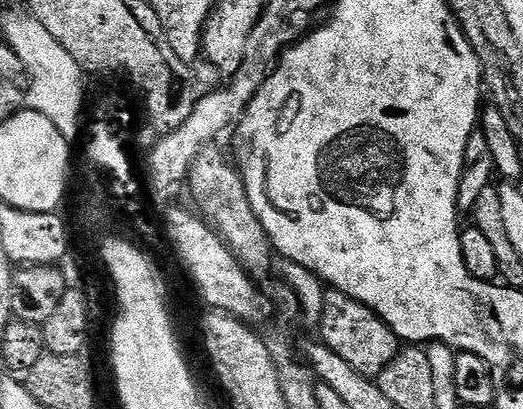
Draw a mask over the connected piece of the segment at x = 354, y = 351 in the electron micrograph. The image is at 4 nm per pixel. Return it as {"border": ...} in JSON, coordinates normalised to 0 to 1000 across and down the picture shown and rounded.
{"border":[[[639,704],[621,714],[620,768],[608,780],[608,795],[618,841],[654,868],[654,878],[662,878],[677,907],[707,927],[725,924],[727,912],[763,870],[769,851],[769,836],[755,809],[715,758]]]}

